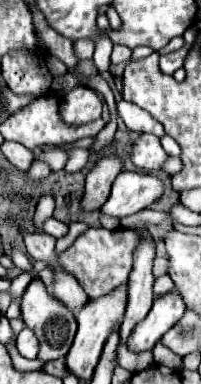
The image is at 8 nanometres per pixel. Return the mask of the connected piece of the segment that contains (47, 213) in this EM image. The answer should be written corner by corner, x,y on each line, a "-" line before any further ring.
44,193
40,197
40,201
38,201
38,205
36,205
36,215
34,215
34,225
36,225
38,231
42,231
40,225
48,217
52,217
52,209
54,209
54,197
52,197
52,193

